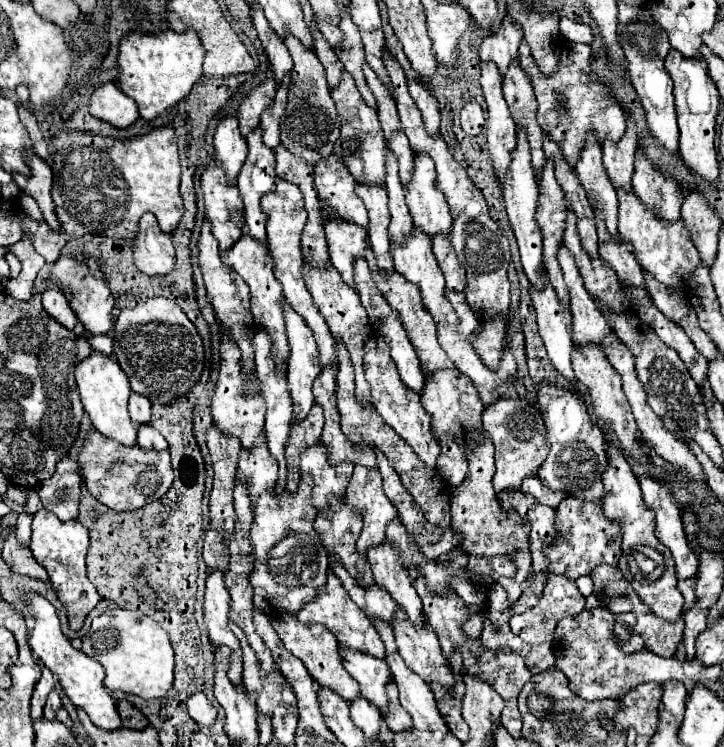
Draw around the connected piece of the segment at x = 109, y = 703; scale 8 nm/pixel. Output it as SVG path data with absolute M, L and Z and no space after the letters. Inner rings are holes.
M29 594L27 598L29 598L31 610L33 610L33 616L35 616L35 628L33 628L33 634L29 636L29 646L31 646L33 654L37 658L41 658L43 664L53 674L59 676L59 682L61 682L65 694L71 698L71 702L75 706L79 706L81 710L85 710L89 714L89 718L91 718L91 722L95 722L103 730L121 728L121 720L123 720L125 728L133 728L133 730L147 728L149 720L135 706L131 706L127 700L121 700L119 704L115 704L115 700L107 694L107 690L103 686L103 678L105 678L103 666L99 666L95 660L87 658L83 652L79 652L79 650L75 650L71 646L71 642L61 632L55 608L39 594ZM119 714L121 714L121 718L119 718Z

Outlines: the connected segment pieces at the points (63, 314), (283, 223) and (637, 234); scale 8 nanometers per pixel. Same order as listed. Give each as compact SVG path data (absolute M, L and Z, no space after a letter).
M47 290L43 294L43 310L67 330L73 330L77 324L77 316L61 290Z
M277 178L275 190L267 192L261 198L261 208L267 214L267 240L271 246L271 256L275 260L275 278L283 284L283 294L285 294L287 302L295 308L295 312L299 316L305 318L307 326L313 330L315 340L317 340L319 350L321 350L321 364L323 366L337 364L337 360L335 360L335 338L331 336L327 322L323 320L321 312L317 310L317 306L315 306L315 302L313 302L313 298L305 286L303 274L301 274L301 264L303 264L301 232L303 232L303 226L307 222L307 210L303 206L303 194L295 184L287 182L283 178Z
M619 190L617 196L619 196L619 236L633 244L635 256L643 270L651 272L659 282L677 288L681 294L687 292L689 286L687 276L691 276L701 258L687 234L689 230L685 228L683 220L677 222L667 222L663 218L659 220L659 216L655 216L655 212L647 208L647 204L639 200L639 196L635 196L635 192Z

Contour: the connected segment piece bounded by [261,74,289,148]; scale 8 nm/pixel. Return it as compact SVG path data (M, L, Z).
M285 74L285 78L279 82L277 88L277 96L273 100L273 104L263 112L261 116L261 126L263 126L263 142L269 148L277 148L279 146L279 120L285 112L285 104L287 104L287 86L289 86L289 74Z

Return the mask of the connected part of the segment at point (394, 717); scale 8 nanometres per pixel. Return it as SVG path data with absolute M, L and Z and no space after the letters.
M393 678L387 682L387 696L389 696L389 710L385 716L385 722L391 730L405 730L413 726L413 720L409 716L409 712L399 704L397 698L397 686L393 682Z

